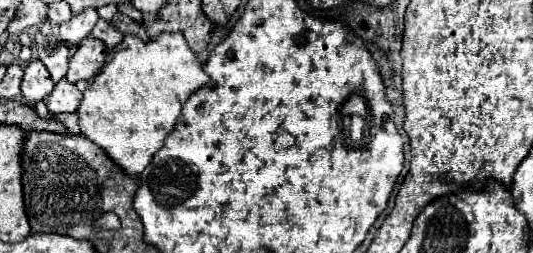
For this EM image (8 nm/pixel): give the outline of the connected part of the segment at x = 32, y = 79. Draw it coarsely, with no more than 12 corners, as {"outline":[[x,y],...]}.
{"outline":[[39,59],[25,67],[23,101],[35,107],[53,89],[49,71]]}

